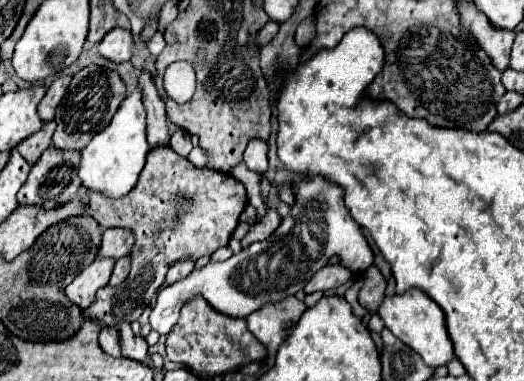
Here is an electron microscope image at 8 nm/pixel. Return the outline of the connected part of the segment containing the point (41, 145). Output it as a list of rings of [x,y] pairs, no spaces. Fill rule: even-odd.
[[[45,122],[43,128],[33,134],[31,138],[25,138],[19,146],[17,146],[17,152],[29,162],[29,164],[35,164],[39,160],[39,156],[51,146],[51,136],[55,132],[55,122]]]

